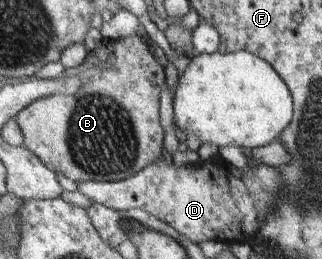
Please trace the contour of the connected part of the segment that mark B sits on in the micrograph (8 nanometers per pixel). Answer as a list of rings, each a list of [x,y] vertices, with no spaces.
[[[139,36],[119,40],[102,39],[99,46],[89,52],[82,66],[67,69],[65,75],[81,76],[87,82],[73,96],[53,94],[33,102],[16,118],[23,132],[24,146],[47,168],[57,175],[65,174],[73,182],[83,184],[89,181],[119,181],[131,178],[149,164],[165,159],[163,138],[166,131],[161,122],[165,70],[155,60],[148,41],[143,42]]]

